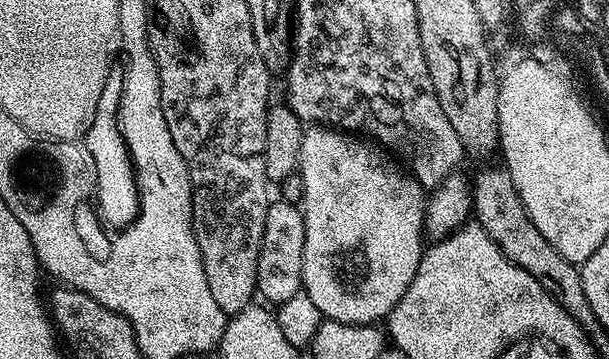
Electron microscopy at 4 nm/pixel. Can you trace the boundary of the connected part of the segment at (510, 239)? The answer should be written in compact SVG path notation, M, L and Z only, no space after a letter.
M482 171L472 179L472 215L477 226L486 230L488 237L506 255L511 263L528 271L537 283L563 307L572 318L586 325L591 322L590 306L584 297L581 270L570 263L551 243L536 229L529 213L518 196L516 185L509 171Z

